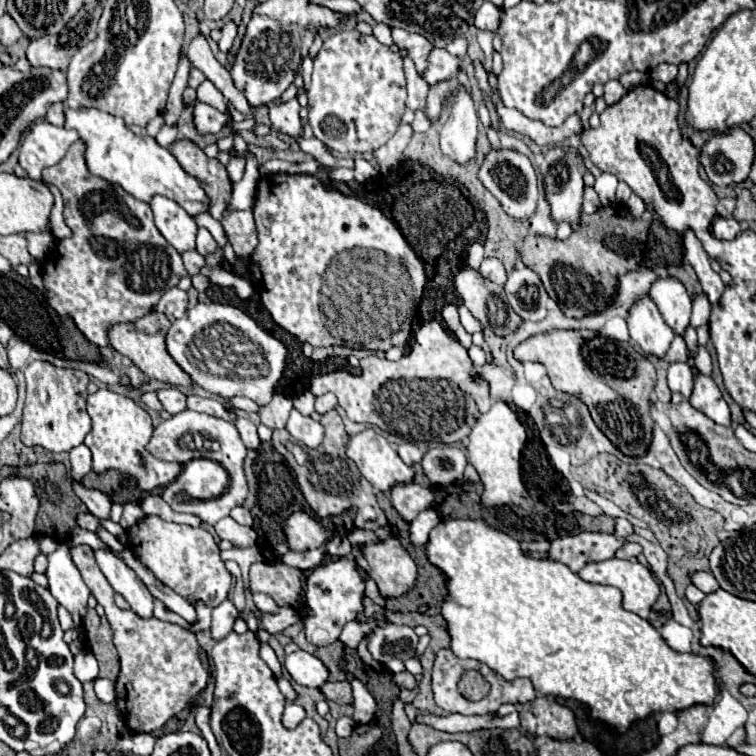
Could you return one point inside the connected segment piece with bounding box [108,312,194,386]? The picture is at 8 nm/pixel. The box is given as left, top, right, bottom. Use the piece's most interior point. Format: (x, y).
(147, 350)

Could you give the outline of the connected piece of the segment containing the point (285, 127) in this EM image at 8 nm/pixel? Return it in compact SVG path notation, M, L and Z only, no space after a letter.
M292 98L290 102L276 102L270 106L270 120L272 120L272 126L290 136L290 138L298 138L302 134L302 122L300 122L300 116L298 116L298 110L300 110L300 104L296 98Z

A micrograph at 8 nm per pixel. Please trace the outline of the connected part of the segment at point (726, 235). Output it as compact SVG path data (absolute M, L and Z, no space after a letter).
M718 216L712 222L712 234L718 240L734 240L740 234L740 224L734 218L722 218L722 216Z

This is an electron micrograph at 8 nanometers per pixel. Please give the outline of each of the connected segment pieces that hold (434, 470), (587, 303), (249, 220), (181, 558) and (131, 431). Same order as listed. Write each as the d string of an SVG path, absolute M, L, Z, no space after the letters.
M440 446L430 448L422 458L424 474L436 486L448 486L452 482L462 480L462 472L466 468L466 456L456 446Z
M618 206L600 208L590 215L583 213L580 232L572 232L568 240L528 236L522 244L522 262L542 278L548 296L558 300L566 316L582 318L600 312L612 304L618 276L636 270L642 260L642 250L644 242L648 240L650 224L650 212L644 212L644 216L636 220L628 214L626 208L620 210Z
M226 206L220 222L236 256L250 258L258 246L258 232L252 210L232 210Z
M146 516L138 524L132 526L134 536L134 554L140 562L154 572L154 576L176 594L188 600L188 596L196 596L196 600L204 600L216 608L226 600L232 576L224 568L220 560L220 550L214 536L204 528L192 528L188 524L166 522L158 516Z
M102 388L96 394L88 396L88 414L92 418L92 430L86 436L84 444L92 452L92 470L96 474L114 468L114 470L130 474L134 478L140 478L142 474L150 476L152 480L158 478L156 460L146 450L146 444L150 442L154 426L152 426L150 414L144 408L140 408L128 396Z

